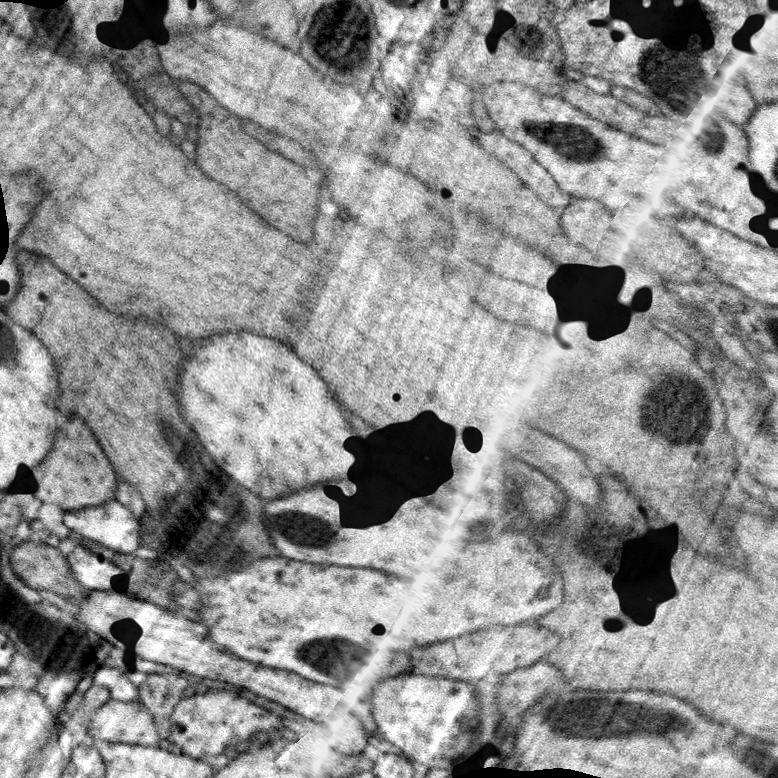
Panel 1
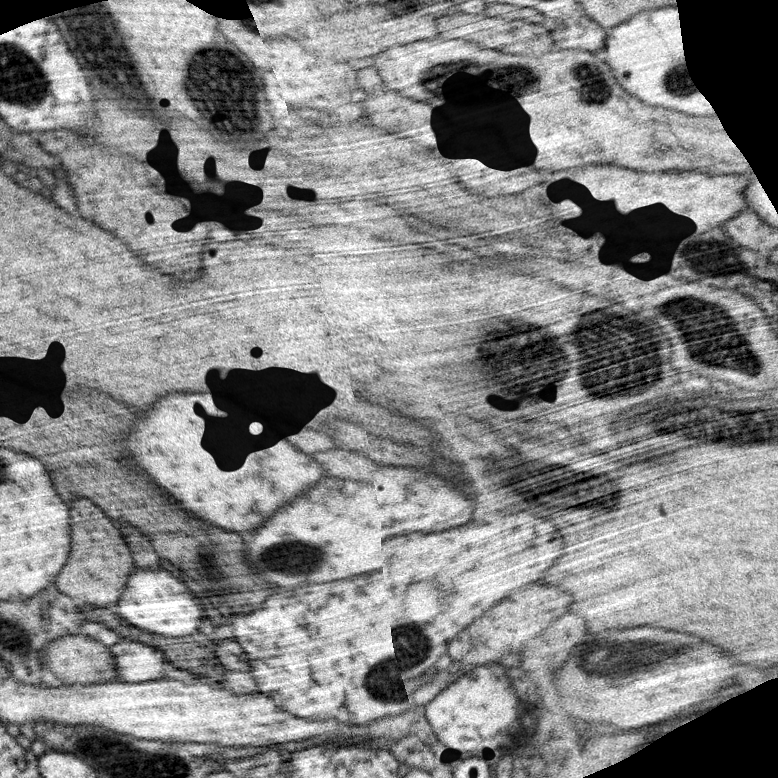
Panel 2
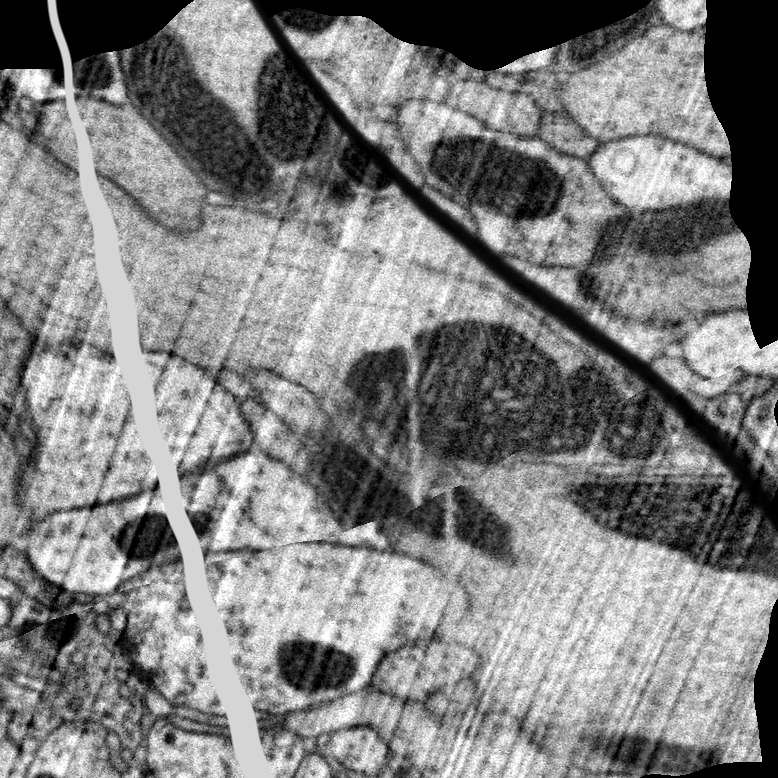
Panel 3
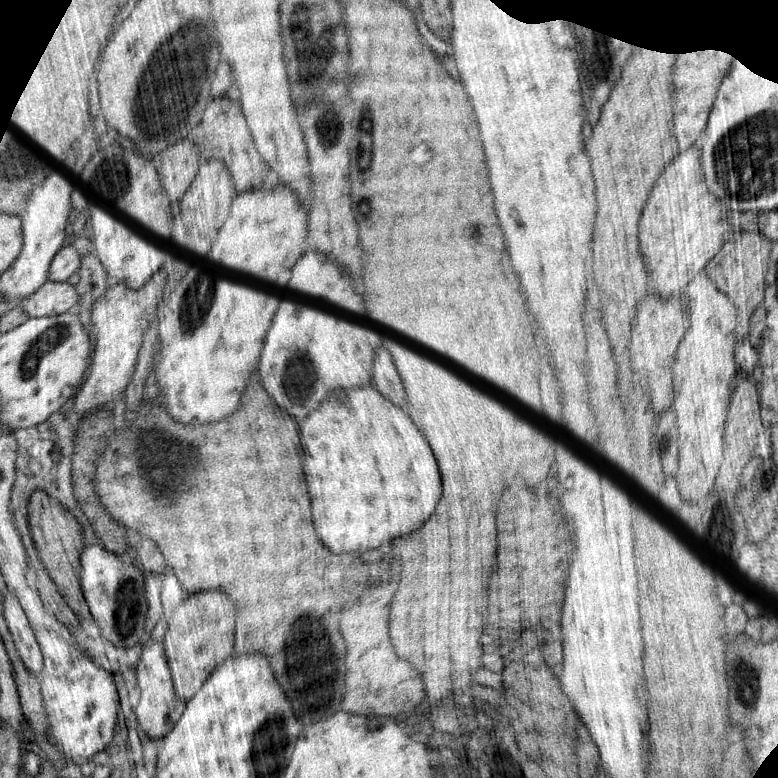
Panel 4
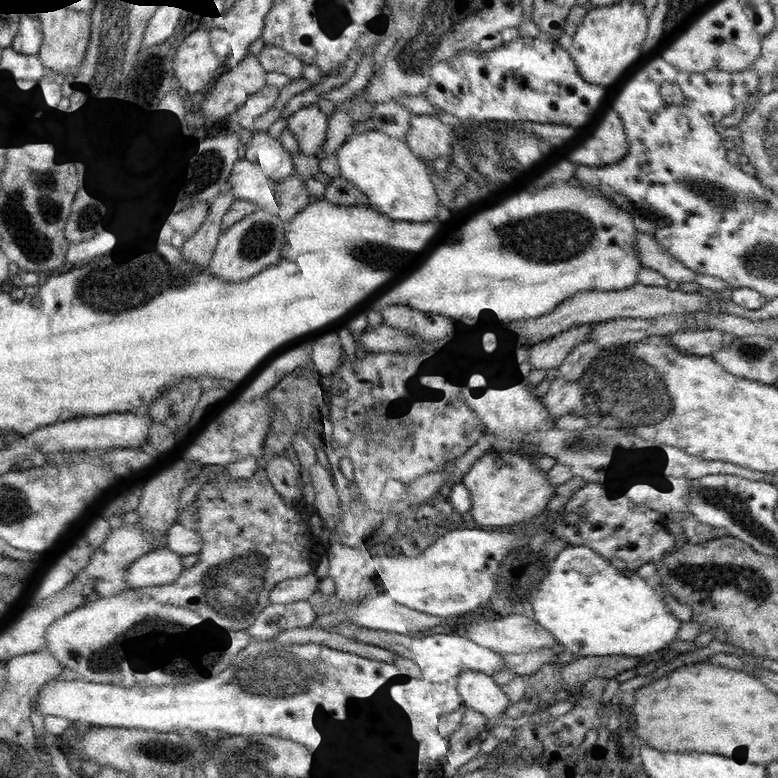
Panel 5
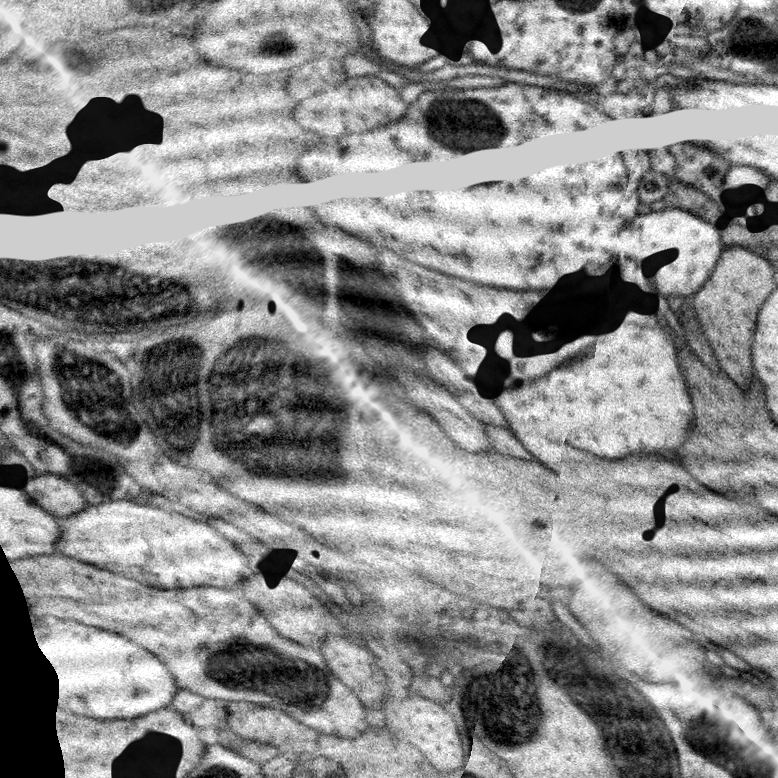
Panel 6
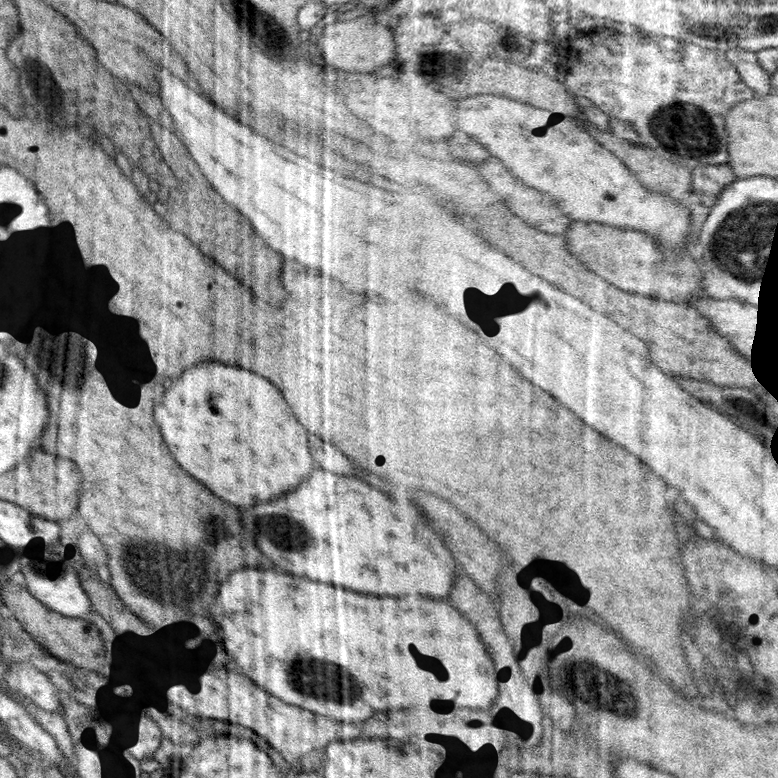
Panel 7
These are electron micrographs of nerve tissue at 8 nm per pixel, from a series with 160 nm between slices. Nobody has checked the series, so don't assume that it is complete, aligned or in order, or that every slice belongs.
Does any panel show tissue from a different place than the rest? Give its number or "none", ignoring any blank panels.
5

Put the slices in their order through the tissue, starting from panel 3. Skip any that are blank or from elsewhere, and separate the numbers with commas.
3, 6, 2, 1, 7, 4

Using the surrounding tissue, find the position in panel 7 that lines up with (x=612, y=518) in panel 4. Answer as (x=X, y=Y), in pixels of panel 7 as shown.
(x=319, y=191)

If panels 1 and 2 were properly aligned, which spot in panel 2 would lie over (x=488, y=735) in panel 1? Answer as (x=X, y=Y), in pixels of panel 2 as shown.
(x=552, y=698)

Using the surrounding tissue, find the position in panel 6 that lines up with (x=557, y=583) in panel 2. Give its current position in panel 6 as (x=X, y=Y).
(x=291, y=124)

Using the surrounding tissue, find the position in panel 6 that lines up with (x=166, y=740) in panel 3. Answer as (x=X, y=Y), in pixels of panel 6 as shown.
(x=592, y=59)

